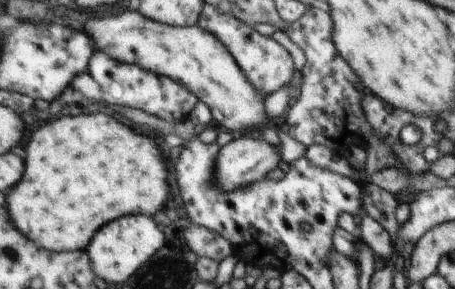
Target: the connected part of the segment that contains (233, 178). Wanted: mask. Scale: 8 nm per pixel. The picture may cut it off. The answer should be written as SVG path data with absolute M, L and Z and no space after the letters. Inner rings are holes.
M242 136L233 139L231 144L223 146L220 150L217 162L216 173L214 174L214 183L226 191L232 191L236 188L247 187L253 184L260 184L267 180L269 172L279 168L283 160L281 147L271 144L264 139L253 139L251 136Z

